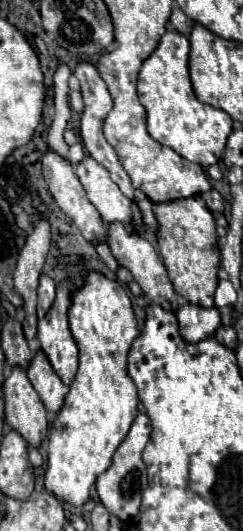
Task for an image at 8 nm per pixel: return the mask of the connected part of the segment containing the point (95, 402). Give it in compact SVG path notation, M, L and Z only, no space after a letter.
M89 273L83 285L77 287L77 291L73 293L71 301L73 305L69 309L69 327L79 347L79 371L65 397L65 405L51 423L49 457L45 467L45 489L51 491L63 503L71 507L81 507L89 501L89 493L91 487L95 485L97 475L101 475L111 465L115 449L121 445L121 441L129 433L133 419L137 417L139 399L135 383L127 373L127 355L133 339L139 335L139 329L125 289L117 281L109 281L101 273Z

